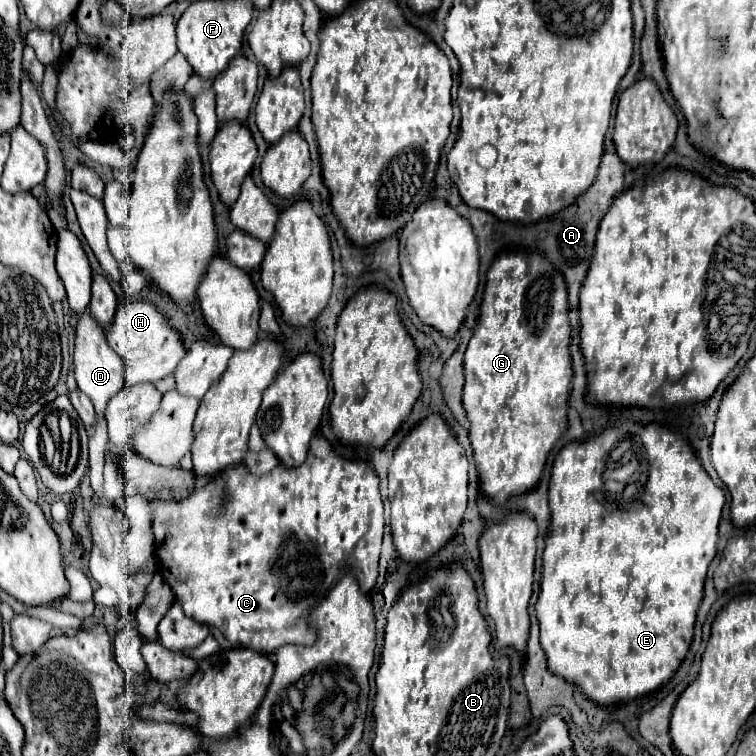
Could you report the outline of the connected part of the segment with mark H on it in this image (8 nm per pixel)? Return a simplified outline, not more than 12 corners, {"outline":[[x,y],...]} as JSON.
{"outline":[[153,301],[119,307],[107,343],[125,387],[173,375],[183,337]]}

